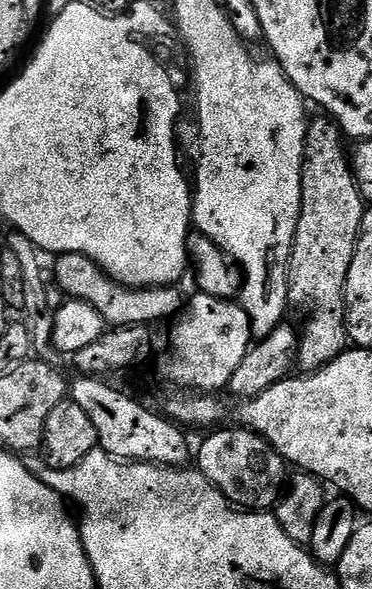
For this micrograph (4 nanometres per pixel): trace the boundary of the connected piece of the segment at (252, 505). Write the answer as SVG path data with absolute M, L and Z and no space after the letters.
M218 430L210 434L202 442L202 447L196 450L196 468L202 473L203 479L210 482L225 497L227 502L243 511L269 511L277 507L278 499L282 496L284 483L288 478L288 466L281 456L268 444L266 438L261 438L252 430Z

